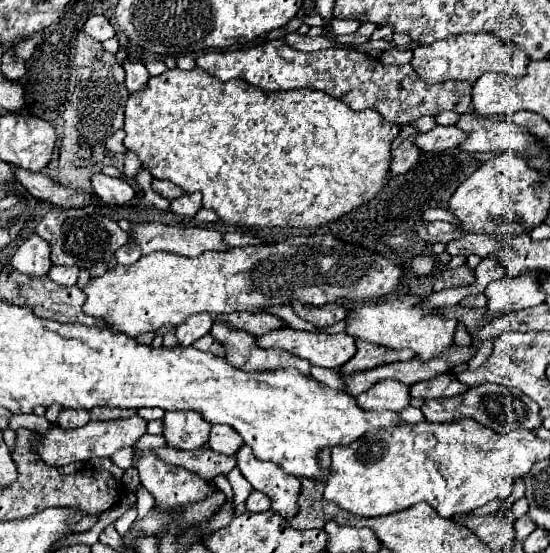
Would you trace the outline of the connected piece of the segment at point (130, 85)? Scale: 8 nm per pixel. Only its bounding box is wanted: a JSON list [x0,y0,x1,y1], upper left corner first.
[124,62,150,94]

